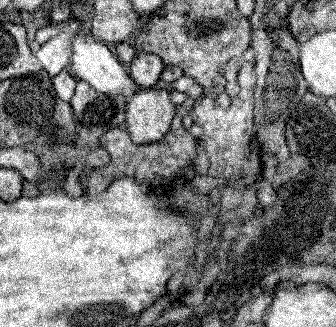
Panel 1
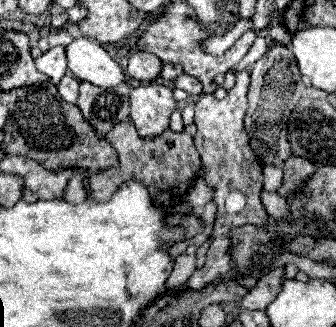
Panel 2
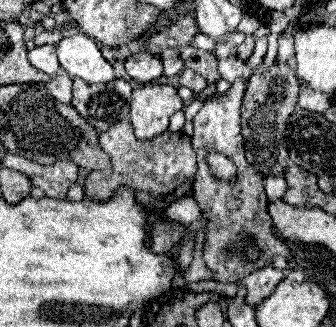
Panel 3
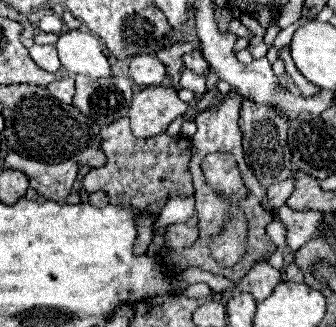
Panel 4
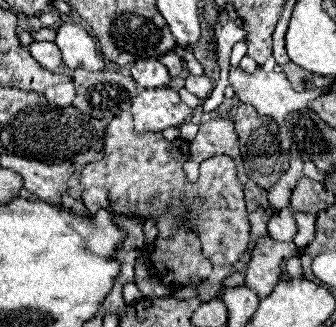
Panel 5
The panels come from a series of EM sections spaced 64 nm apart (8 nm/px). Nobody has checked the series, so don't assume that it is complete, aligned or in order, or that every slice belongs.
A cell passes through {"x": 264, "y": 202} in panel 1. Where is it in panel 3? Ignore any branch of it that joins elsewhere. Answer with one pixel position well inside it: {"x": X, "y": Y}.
{"x": 307, "y": 226}

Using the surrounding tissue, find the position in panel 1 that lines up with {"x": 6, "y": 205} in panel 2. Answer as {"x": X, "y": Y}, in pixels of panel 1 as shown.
{"x": 9, "y": 201}

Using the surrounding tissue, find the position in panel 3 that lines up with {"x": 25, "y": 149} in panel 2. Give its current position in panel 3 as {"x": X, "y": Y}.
{"x": 21, "y": 145}

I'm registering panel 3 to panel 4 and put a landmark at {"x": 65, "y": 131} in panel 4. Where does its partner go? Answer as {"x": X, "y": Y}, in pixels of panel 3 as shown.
{"x": 65, "y": 132}

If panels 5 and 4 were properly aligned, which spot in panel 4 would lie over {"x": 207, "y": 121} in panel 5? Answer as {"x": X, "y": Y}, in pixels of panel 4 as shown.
{"x": 206, "y": 117}

